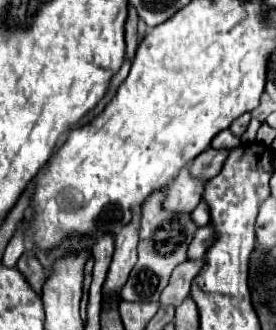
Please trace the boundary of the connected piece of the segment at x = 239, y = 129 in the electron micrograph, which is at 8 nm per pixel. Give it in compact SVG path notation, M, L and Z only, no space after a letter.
M241 114L239 118L235 118L233 122L231 122L231 126L229 126L229 130L235 134L235 136L241 136L245 130L247 130L247 124L249 124L249 120L251 120L251 114Z

